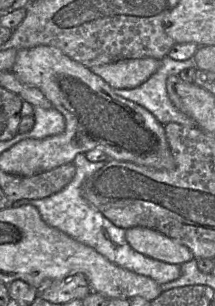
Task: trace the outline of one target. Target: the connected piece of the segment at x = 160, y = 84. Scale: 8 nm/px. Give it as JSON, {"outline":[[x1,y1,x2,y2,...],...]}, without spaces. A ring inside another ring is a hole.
{"outline":[[166,55,161,59,159,69,147,81,135,88,115,88,113,91,118,96,147,109,163,125,178,123,196,127,196,123,192,118,173,105,166,90,166,81,170,75,178,75,181,71,193,67,195,67,193,58,179,61]]}

